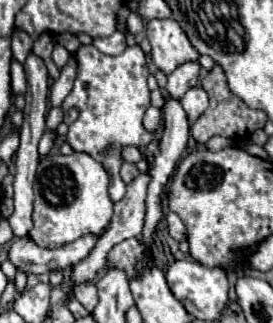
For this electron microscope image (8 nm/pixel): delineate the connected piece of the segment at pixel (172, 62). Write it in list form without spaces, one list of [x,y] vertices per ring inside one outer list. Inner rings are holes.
[[[174,18],[150,20],[146,34],[152,46],[152,60],[166,76],[174,72],[174,68],[186,62],[198,62],[200,58]]]

